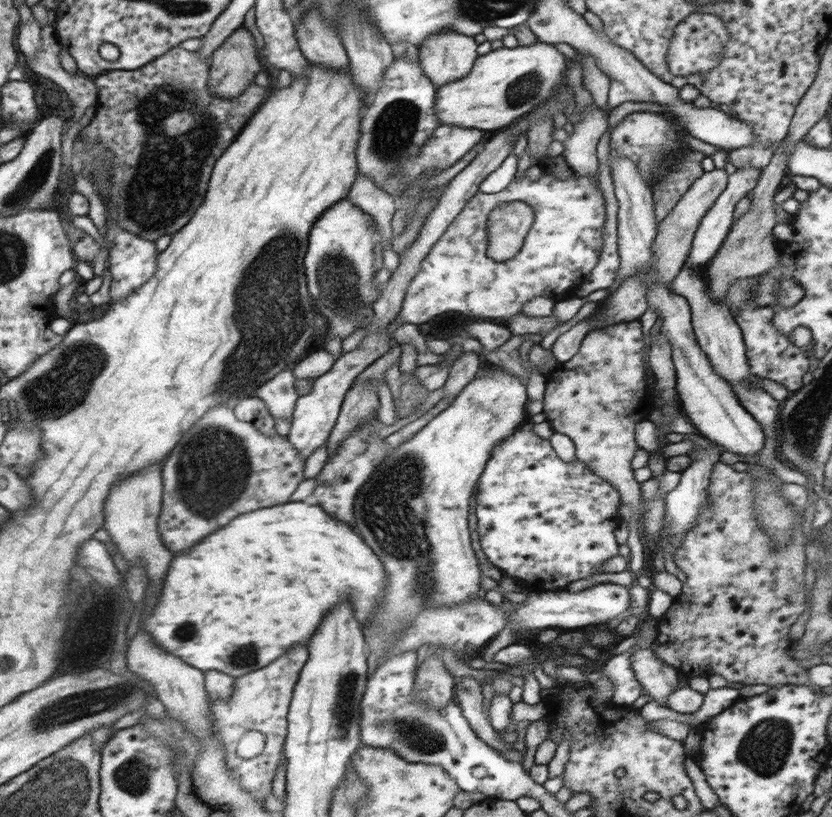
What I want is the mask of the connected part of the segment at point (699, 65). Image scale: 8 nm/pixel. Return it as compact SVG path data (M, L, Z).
M695 13L689 14L671 39L670 50L667 52L667 64L674 76L688 76L690 74L704 74L720 64L725 46L731 39L726 25L717 14Z

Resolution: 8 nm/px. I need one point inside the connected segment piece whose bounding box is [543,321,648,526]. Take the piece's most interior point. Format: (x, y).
(588, 398)

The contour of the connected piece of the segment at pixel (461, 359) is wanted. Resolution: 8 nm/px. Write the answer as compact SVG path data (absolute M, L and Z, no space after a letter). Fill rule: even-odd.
M462 352L449 368L448 380L444 384L444 399L458 397L460 392L477 376L480 356L476 352Z

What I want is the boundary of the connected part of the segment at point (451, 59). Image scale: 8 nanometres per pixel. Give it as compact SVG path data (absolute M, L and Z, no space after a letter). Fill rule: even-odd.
M445 28L427 36L427 39L419 44L418 61L423 66L425 75L428 75L439 88L440 85L463 79L464 76L470 74L475 60L479 58L478 53L476 53L477 46L478 44L474 41L474 37L454 29Z

